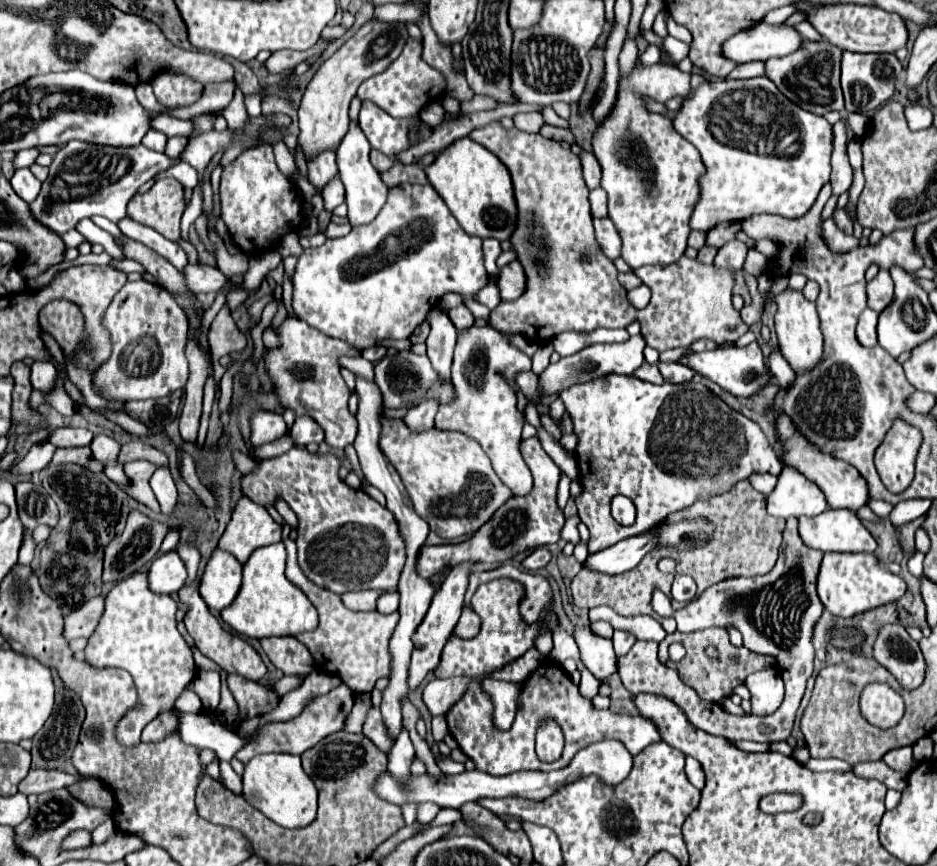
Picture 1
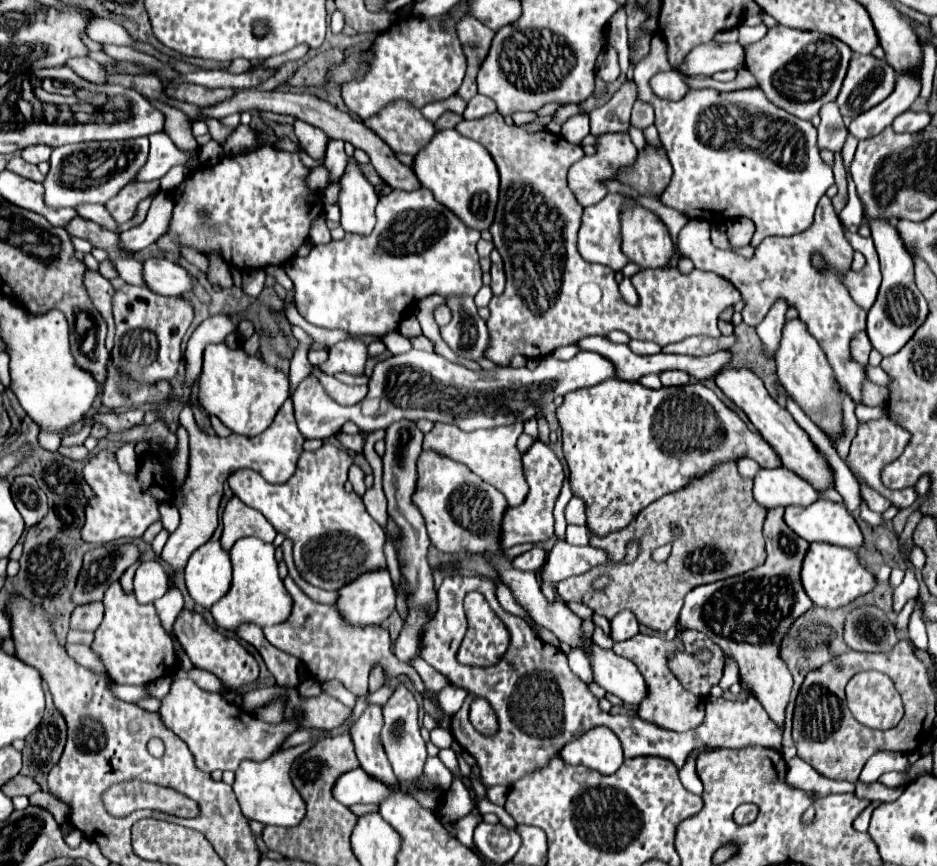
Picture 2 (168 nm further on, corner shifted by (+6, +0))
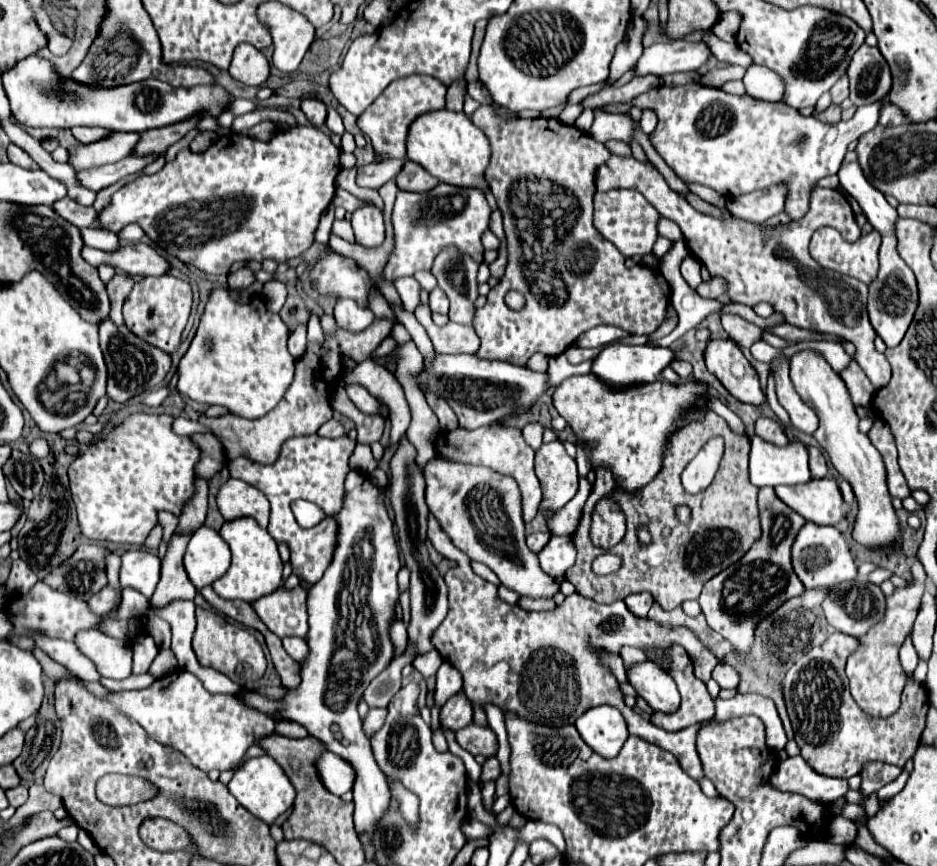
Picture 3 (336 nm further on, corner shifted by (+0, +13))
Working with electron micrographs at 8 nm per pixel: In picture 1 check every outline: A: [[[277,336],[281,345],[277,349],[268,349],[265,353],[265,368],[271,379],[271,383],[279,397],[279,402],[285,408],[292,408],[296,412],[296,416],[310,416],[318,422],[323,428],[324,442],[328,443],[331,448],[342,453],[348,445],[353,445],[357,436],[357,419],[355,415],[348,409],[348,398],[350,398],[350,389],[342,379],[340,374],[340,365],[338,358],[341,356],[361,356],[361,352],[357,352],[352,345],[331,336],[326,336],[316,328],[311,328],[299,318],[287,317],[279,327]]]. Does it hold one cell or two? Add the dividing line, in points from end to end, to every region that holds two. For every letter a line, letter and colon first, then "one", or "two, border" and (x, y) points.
A: one

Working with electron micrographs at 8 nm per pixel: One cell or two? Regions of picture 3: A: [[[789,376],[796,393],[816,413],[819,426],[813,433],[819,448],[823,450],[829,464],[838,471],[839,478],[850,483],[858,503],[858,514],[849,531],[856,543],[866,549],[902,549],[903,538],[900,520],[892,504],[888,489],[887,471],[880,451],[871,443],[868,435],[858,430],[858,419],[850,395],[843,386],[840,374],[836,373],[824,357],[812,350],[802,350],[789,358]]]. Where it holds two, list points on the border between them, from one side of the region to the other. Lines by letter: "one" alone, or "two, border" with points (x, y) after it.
A: one

